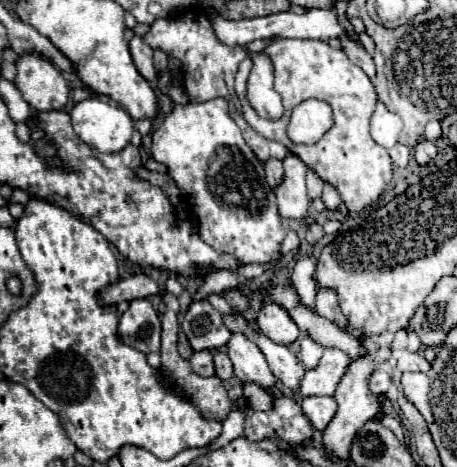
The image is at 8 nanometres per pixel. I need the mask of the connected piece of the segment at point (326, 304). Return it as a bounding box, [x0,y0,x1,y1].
[316,288,348,328]

